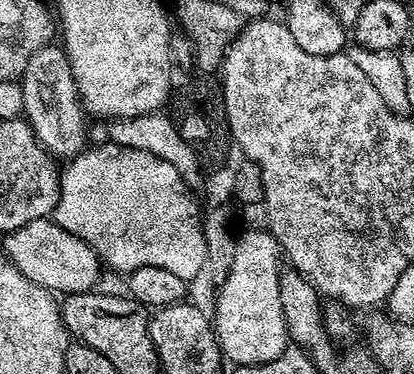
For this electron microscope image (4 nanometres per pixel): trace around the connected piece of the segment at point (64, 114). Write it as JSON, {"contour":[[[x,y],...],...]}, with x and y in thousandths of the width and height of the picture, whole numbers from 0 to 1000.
{"contour":[[[109,118],[82,139],[82,150],[72,150],[72,171],[63,171],[46,211],[58,259],[56,313],[77,334],[87,372],[118,412],[145,428],[164,428],[186,409],[184,380],[203,369],[208,307],[193,281],[193,249],[184,241],[169,160],[143,120],[126,120]]]}

